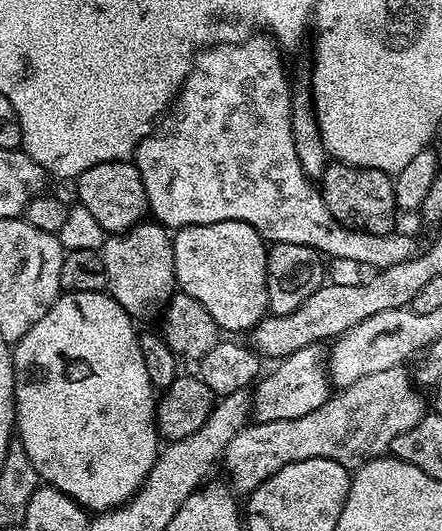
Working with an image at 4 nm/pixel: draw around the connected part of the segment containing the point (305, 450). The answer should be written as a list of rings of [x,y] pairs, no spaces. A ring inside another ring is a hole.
[[[395,365],[390,371],[366,375],[366,379],[358,379],[358,383],[333,392],[327,403],[318,407],[318,411],[310,411],[310,415],[302,415],[302,419],[282,419],[245,425],[242,431],[238,431],[238,435],[234,435],[234,439],[230,439],[222,458],[222,469],[224,465],[231,488],[240,495],[250,494],[263,481],[270,479],[270,475],[302,459],[330,459],[342,463],[349,471],[355,471],[372,458],[385,456],[391,450],[394,439],[410,431],[410,427],[421,421],[426,412],[425,398],[424,401],[420,398],[421,390],[414,384],[413,374],[409,370],[407,373],[406,370],[404,365]]]

